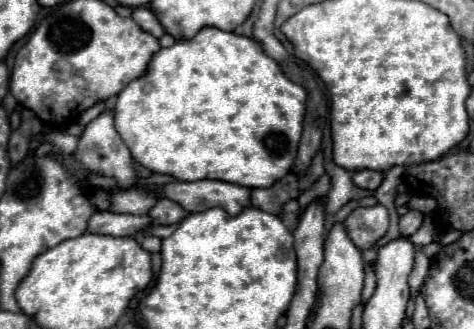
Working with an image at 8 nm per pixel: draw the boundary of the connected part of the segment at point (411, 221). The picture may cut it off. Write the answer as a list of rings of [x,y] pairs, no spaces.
[[[409,209],[401,219],[399,219],[399,229],[401,229],[401,235],[403,233],[415,233],[423,223],[423,215],[421,211],[415,211],[415,209]]]

